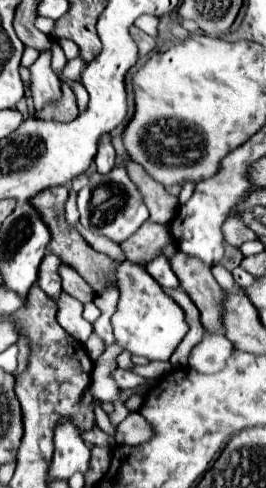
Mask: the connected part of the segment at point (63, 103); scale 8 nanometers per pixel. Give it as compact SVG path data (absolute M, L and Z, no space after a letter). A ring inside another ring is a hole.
M60 82L60 102L52 102L52 106L44 106L44 110L34 112L36 118L40 120L56 120L56 122L70 122L78 116L78 108L76 108L76 96L72 92L72 88L66 82Z

